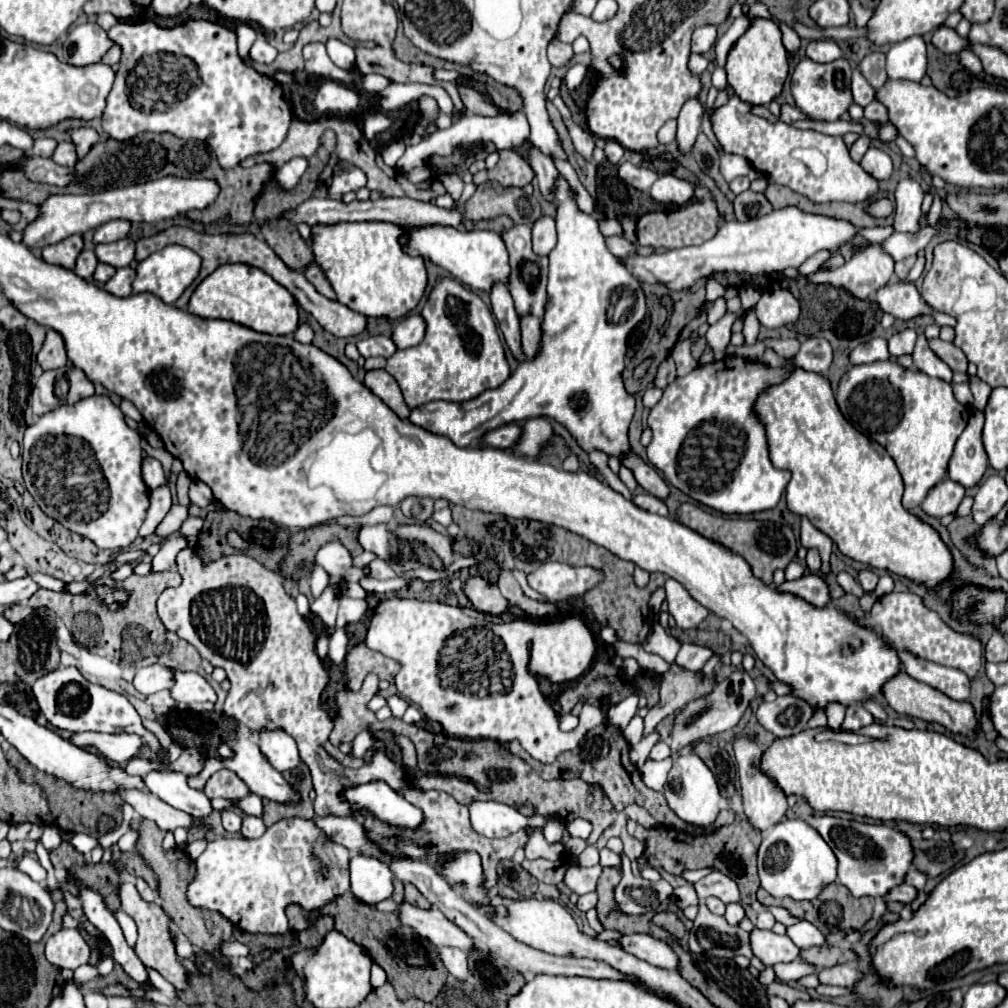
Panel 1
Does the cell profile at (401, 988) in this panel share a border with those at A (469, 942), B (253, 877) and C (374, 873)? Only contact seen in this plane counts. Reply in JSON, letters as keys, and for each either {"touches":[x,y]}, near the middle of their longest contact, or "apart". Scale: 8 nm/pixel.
{"A":{"touches":[416,932]},"B":{"touches":[336,900]},"C":{"touches":[361,901]}}

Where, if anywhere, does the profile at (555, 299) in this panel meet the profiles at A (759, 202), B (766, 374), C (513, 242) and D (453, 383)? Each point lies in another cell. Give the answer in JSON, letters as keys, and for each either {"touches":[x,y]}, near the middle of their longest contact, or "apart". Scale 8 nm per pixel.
{"A":"apart","B":{"touches":[659,473]},"C":{"touches":[546,288]},"D":{"touches":[462,402]}}

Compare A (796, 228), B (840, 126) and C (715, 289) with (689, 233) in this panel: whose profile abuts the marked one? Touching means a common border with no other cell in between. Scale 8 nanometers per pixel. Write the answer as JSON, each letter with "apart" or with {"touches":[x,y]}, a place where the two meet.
{"A":{"touches":[694,245]},"B":"apart","C":"apart"}

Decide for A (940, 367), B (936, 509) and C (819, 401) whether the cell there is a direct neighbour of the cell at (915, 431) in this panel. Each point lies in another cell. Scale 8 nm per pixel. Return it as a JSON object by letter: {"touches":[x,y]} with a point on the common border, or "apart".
{"A":{"touches":[931,376]},"B":{"touches":[931,488]},"C":{"touches":[887,454]}}

